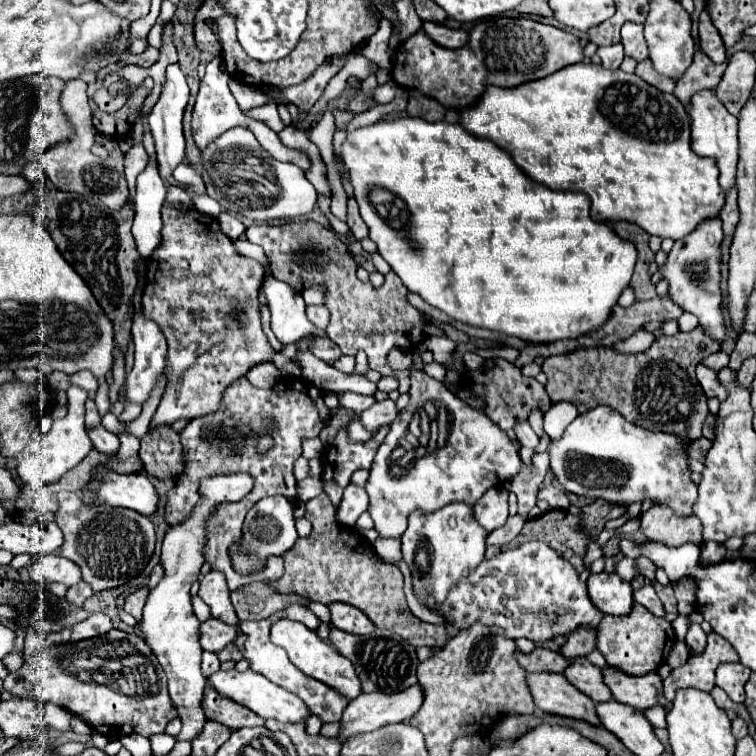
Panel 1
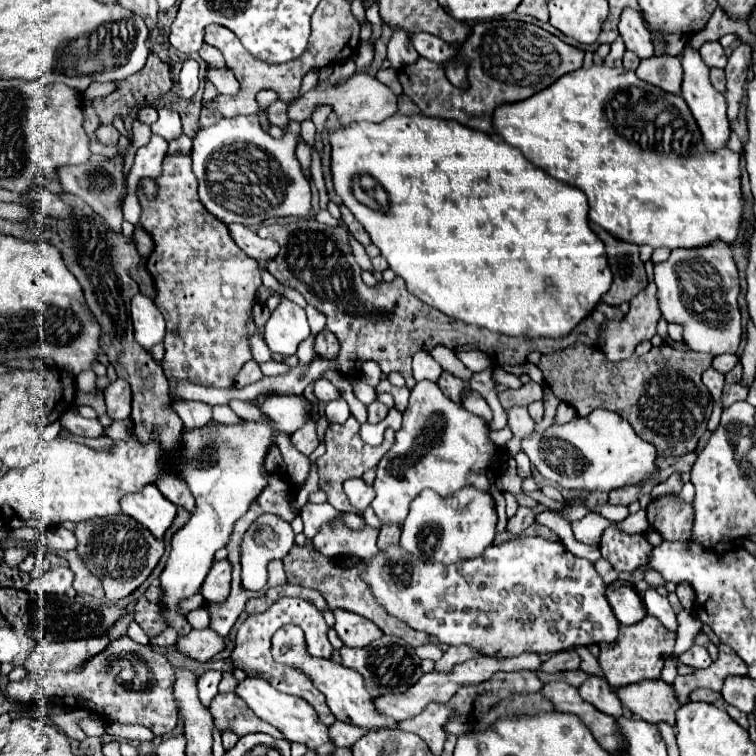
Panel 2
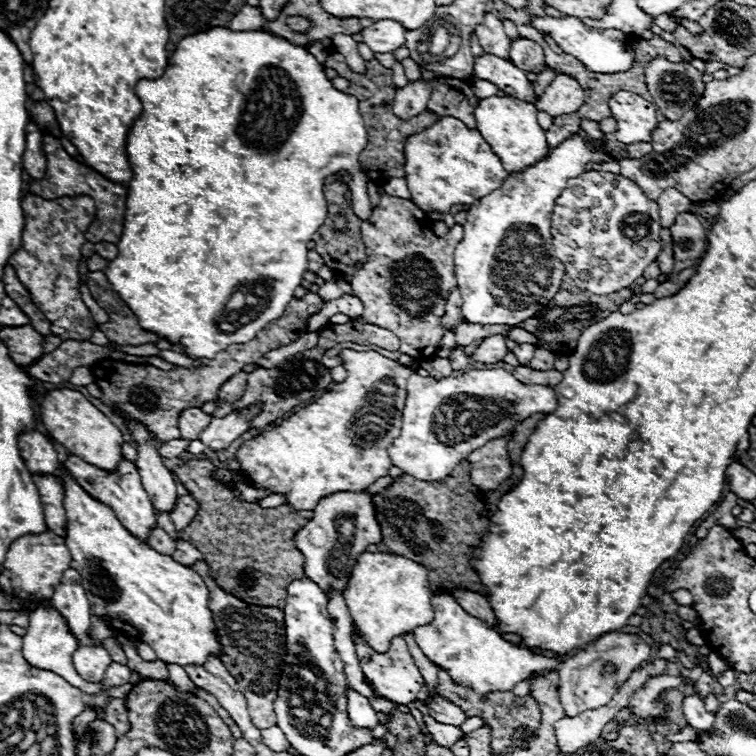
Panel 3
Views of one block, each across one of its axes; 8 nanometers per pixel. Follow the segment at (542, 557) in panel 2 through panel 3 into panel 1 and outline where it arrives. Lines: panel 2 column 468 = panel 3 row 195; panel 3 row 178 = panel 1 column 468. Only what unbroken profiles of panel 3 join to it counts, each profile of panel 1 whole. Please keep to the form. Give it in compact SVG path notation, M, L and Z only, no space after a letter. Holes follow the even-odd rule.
M526 542L514 550L504 550L470 570L470 574L466 574L466 578L448 594L442 618L458 630L470 628L474 622L482 622L486 626L502 628L510 640L530 638L534 644L542 644L556 636L572 634L580 626L598 628L604 614L592 606L588 586L578 578L578 572L570 566L570 562L556 554L556 550L552 550L546 542Z

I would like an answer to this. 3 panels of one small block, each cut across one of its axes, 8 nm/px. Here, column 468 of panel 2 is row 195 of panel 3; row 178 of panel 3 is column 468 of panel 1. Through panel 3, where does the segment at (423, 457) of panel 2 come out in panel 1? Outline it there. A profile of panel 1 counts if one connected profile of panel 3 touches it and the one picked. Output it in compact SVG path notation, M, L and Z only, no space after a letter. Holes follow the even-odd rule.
M412 370L410 402L392 422L386 440L378 448L370 468L370 478L366 482L366 492L370 496L368 512L376 524L374 528L380 536L394 538L404 534L406 518L414 510L432 512L446 506L446 502L466 502L468 506L474 506L488 488L500 486L518 474L520 464L520 456L516 454L516 448L512 446L506 432L502 432L484 412L464 404L444 384L436 382L428 374ZM428 402L438 408L438 414L444 412L446 416L446 420L440 420L444 430L440 432L440 450L432 450L422 458L414 458L406 468L402 468L402 462L398 466L398 462L392 460L392 454L400 446L400 438L408 432L414 412L422 410Z

